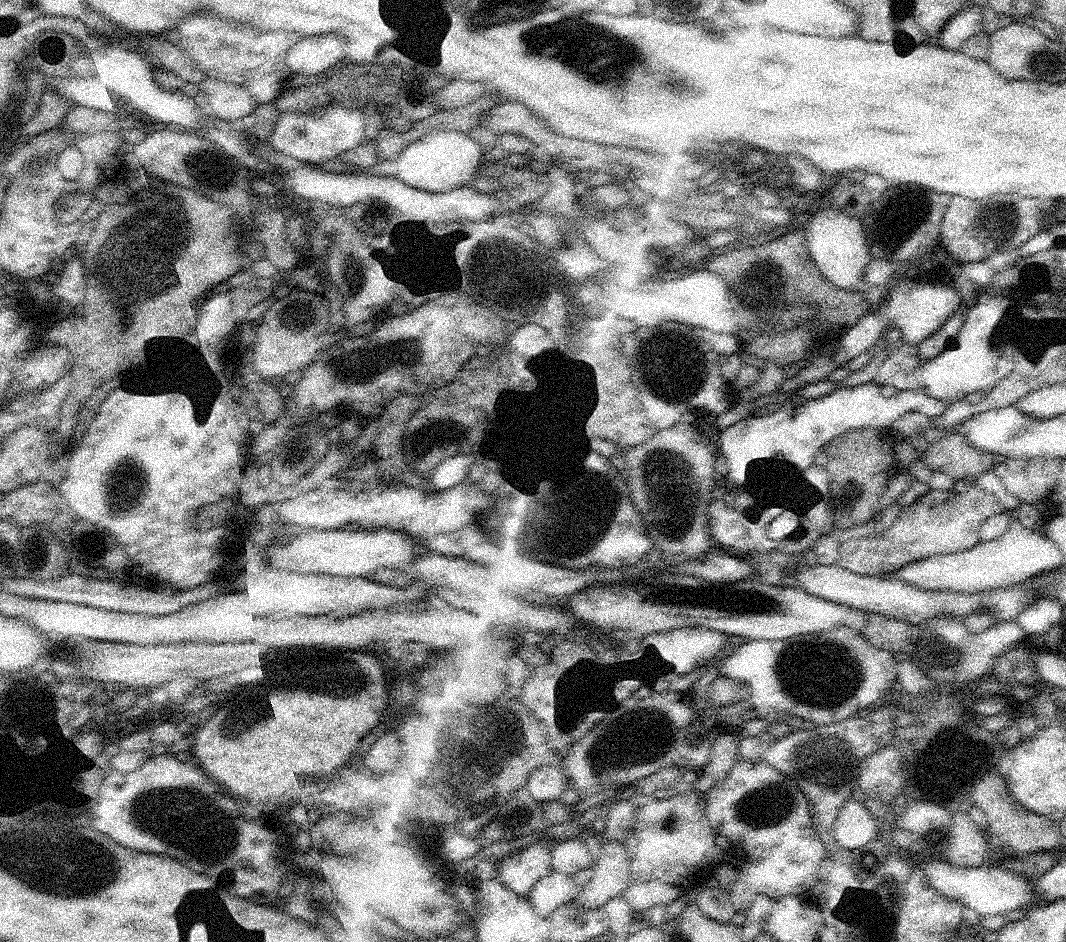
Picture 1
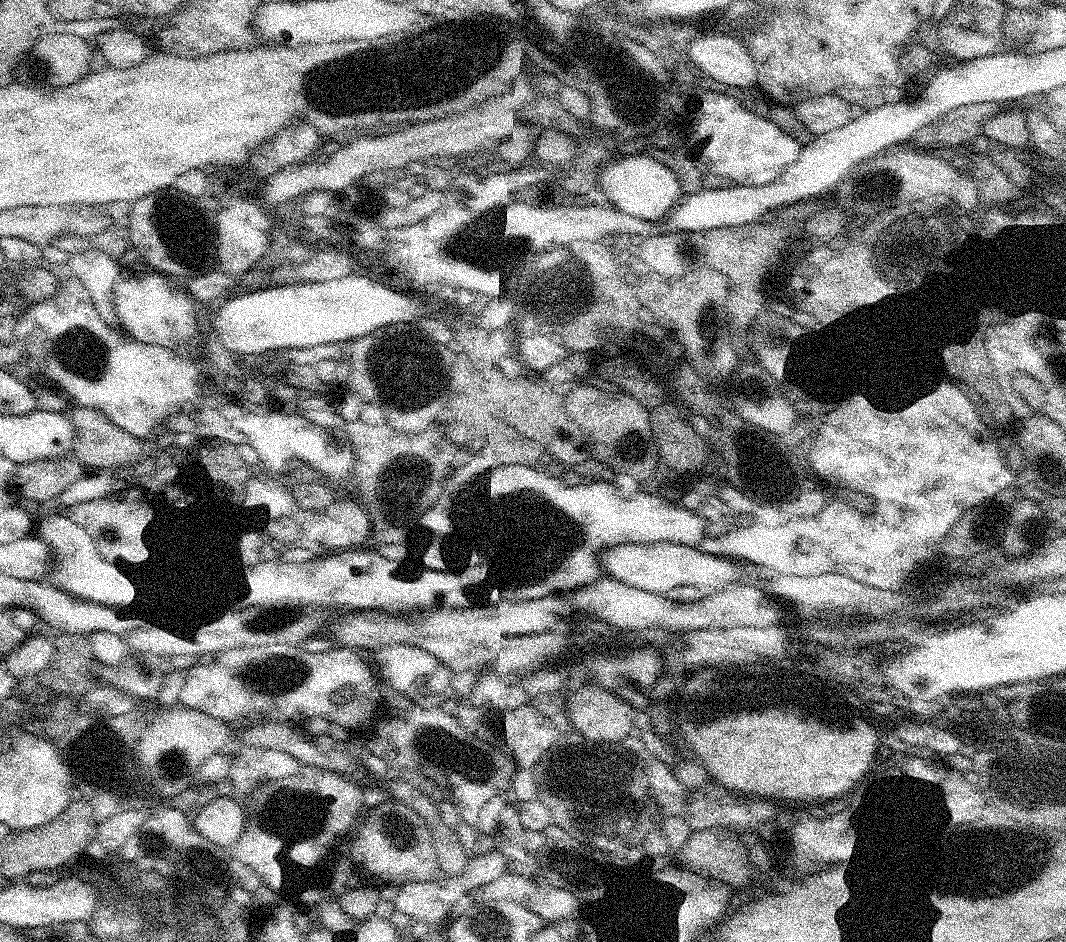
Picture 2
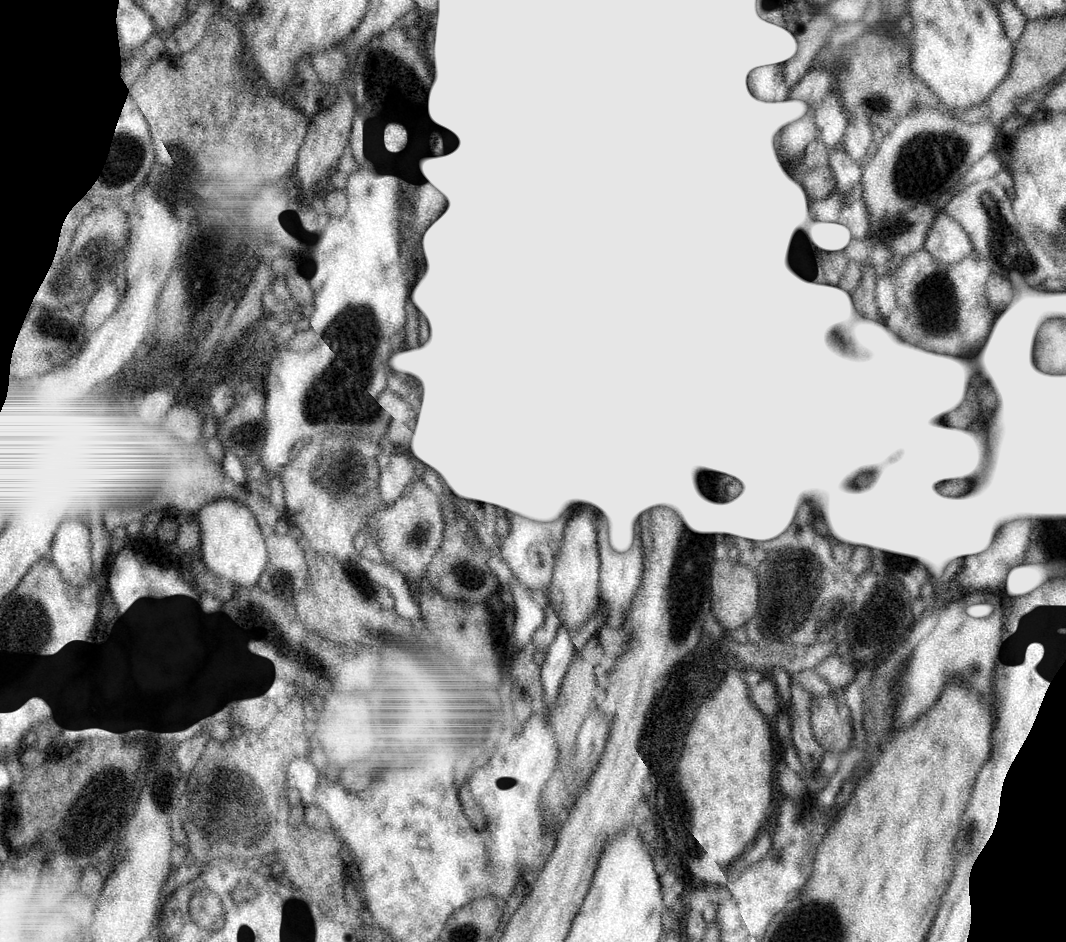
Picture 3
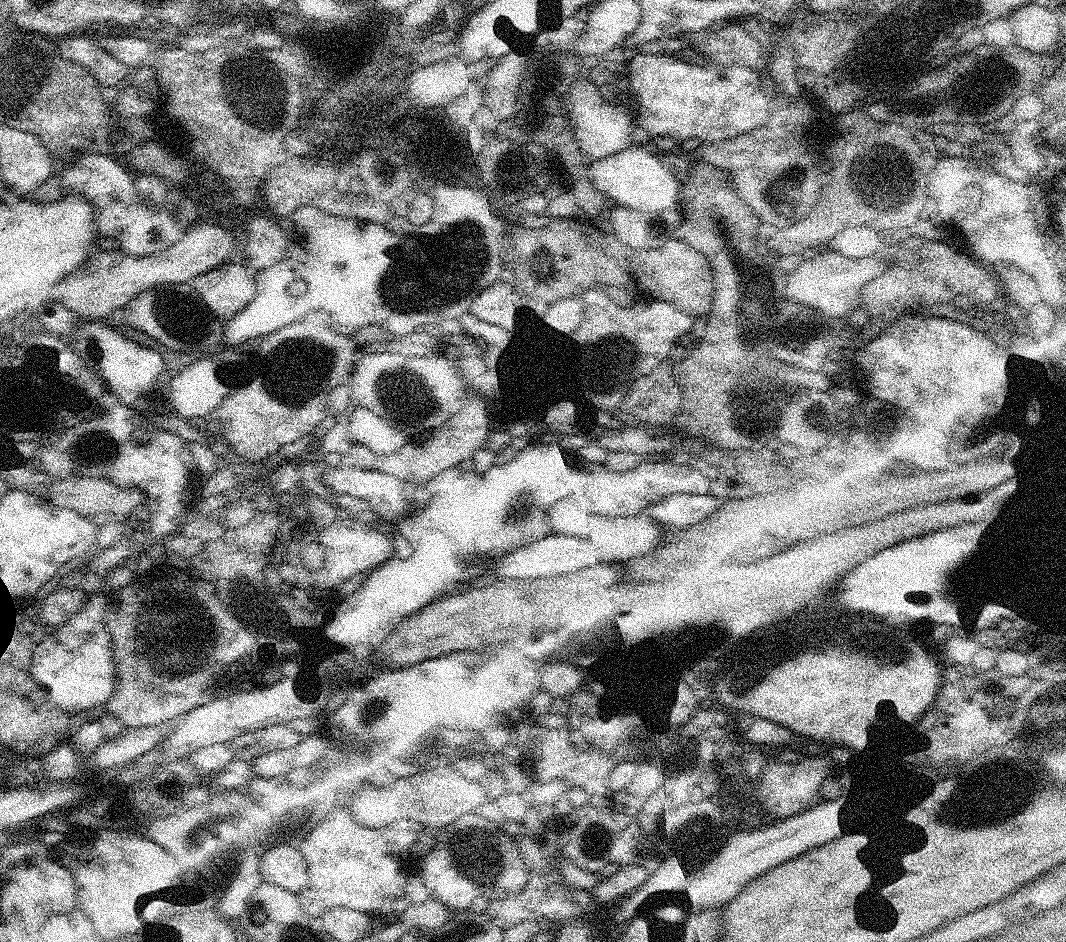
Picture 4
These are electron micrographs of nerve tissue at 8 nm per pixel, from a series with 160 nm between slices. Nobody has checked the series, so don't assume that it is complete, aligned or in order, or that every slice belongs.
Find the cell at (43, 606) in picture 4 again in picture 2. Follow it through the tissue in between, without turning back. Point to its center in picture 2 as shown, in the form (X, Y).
(10, 525)

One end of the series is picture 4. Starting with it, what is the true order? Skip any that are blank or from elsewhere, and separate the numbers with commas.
4, 3, 2, 1

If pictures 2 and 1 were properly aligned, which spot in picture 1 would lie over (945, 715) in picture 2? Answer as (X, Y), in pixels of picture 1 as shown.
(119, 720)

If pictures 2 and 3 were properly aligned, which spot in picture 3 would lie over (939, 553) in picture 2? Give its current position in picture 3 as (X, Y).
(510, 892)

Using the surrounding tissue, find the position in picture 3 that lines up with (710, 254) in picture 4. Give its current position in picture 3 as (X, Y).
(311, 641)

